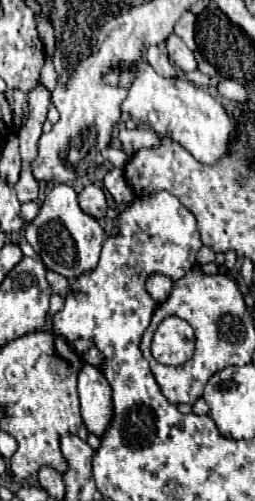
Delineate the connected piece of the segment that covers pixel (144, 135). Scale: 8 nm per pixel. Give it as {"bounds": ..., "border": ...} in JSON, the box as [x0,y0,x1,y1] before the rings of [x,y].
{"bounds":[119,126,161,154],"border":[[[139,126],[135,130],[123,128],[119,132],[119,140],[121,140],[127,154],[135,154],[143,148],[157,148],[161,144],[161,138],[147,126]]]}

